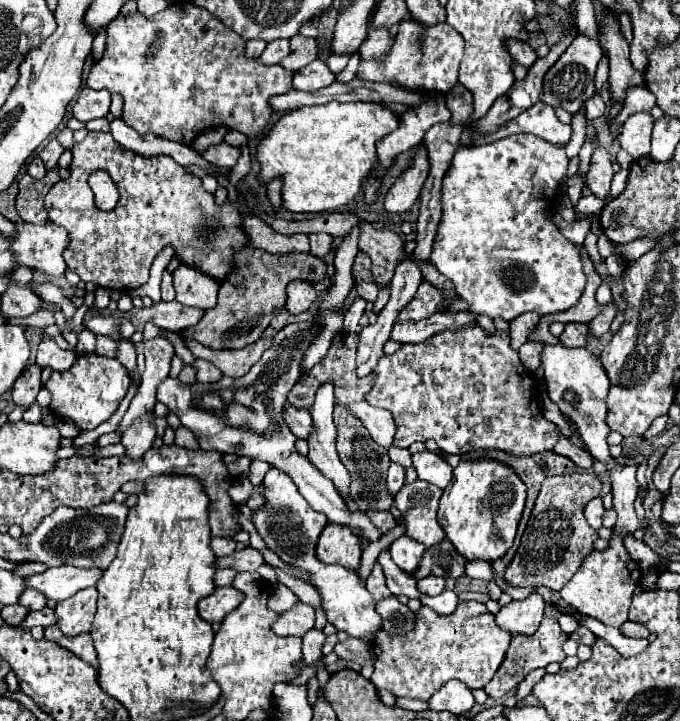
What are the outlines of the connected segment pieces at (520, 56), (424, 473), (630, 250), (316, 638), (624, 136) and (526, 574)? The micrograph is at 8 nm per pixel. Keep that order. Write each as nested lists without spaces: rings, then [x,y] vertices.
[[[506,40],[506,48],[508,48],[508,54],[522,66],[530,66],[534,64],[534,60],[538,58],[534,54],[534,50],[528,46],[528,42],[522,42],[522,40]]]
[[[428,450],[412,454],[412,466],[416,468],[420,480],[436,484],[438,488],[446,488],[452,480],[452,466]]]
[[[640,238],[640,240],[634,240],[634,242],[626,244],[626,246],[616,246],[616,256],[624,256],[624,258],[630,258],[630,260],[636,260],[636,258],[644,256],[646,252],[650,252],[654,246],[656,246],[656,242],[652,242],[652,238],[650,240],[648,238],[646,240]]]
[[[310,630],[304,636],[304,644],[302,644],[302,654],[304,654],[304,662],[308,666],[316,664],[322,658],[322,644],[324,644],[326,636],[320,630]]]
[[[650,112],[632,114],[618,136],[620,146],[636,160],[640,154],[650,154],[650,132],[654,126],[654,118]]]
[[[594,472],[546,478],[524,530],[520,548],[512,564],[506,568],[504,580],[510,586],[546,586],[558,592],[576,574],[582,560],[594,550],[598,532],[586,522],[584,506],[594,496],[600,496],[600,492],[602,480]]]

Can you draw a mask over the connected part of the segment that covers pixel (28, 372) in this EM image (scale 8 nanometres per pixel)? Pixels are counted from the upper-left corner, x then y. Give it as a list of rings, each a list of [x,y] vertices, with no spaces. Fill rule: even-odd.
[[[32,364],[32,366],[28,366],[24,370],[24,374],[14,384],[14,392],[12,392],[14,404],[22,406],[24,410],[30,408],[32,404],[36,404],[36,396],[40,392],[40,388],[42,388],[42,384],[40,384],[40,368],[36,368]]]

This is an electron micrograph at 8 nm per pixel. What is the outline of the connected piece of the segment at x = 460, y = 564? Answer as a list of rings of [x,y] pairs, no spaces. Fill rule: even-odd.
[[[450,540],[440,542],[438,546],[432,546],[424,552],[418,568],[412,572],[416,580],[422,580],[426,576],[442,576],[442,578],[458,578],[464,574],[466,560],[460,558]]]

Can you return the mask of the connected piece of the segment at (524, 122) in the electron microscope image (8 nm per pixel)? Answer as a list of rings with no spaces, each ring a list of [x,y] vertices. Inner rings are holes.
[[[538,101],[532,108],[524,110],[516,118],[506,122],[504,126],[500,126],[496,132],[492,132],[488,136],[474,134],[472,142],[474,142],[474,146],[482,146],[482,144],[490,144],[490,142],[496,142],[496,140],[512,136],[512,134],[520,134],[520,132],[536,134],[550,144],[564,146],[564,144],[568,144],[568,140],[572,136],[572,126],[560,122],[556,118],[552,106]]]

